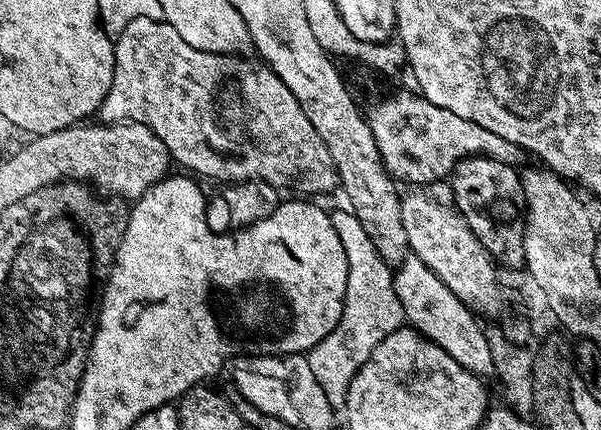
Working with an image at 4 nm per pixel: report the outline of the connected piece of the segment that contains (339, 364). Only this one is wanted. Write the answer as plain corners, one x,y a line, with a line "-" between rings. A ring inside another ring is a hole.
348,207
332,210
331,216
349,264
347,291
339,323
324,339
326,346
333,345
329,349
329,357
333,362
313,359
311,371
315,371
315,379
319,379
323,395
327,395
334,411
341,411
345,407
351,379
355,379
363,363
367,363
371,351
375,351
375,347
379,347
379,343
383,343
391,331
402,328
403,314
397,293
393,289
394,270
379,255
379,251
375,251
375,243
367,231
363,231
363,223
359,223
353,210
-
352,357
353,362
348,365
345,361

